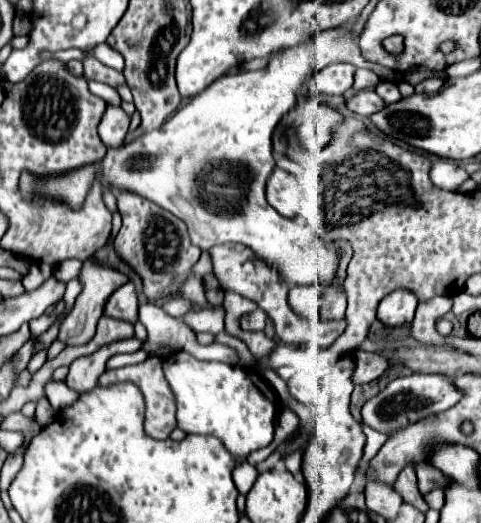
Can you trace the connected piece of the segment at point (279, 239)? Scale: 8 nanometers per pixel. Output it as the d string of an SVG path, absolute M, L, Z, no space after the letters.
M347 25L315 33L311 35L311 39L295 47L287 47L273 53L269 57L267 67L259 71L243 71L239 75L229 73L213 81L205 91L201 91L187 105L183 105L157 131L149 131L149 135L141 135L129 145L123 145L119 149L107 149L107 155L101 161L101 165L81 167L65 177L53 177L47 181L23 175L21 193L25 197L45 195L61 199L69 203L69 207L77 209L81 207L89 191L93 175L101 171L103 185L109 185L113 189L133 191L145 199L151 199L153 203L167 209L175 217L179 217L189 229L191 243L201 247L203 251L207 251L213 245L241 243L253 249L253 253L269 267L273 267L279 273L279 277L289 285L333 285L337 279L339 255L323 239L311 233L311 227L307 225L305 219L301 217L285 219L265 199L265 183L275 169L273 131L279 125L279 121L297 105L297 99L301 97L299 91L303 83L309 81L311 73L331 63L351 63L355 67L371 67L372 64L372 68L375 67L373 63L361 57L359 35L355 35Z

